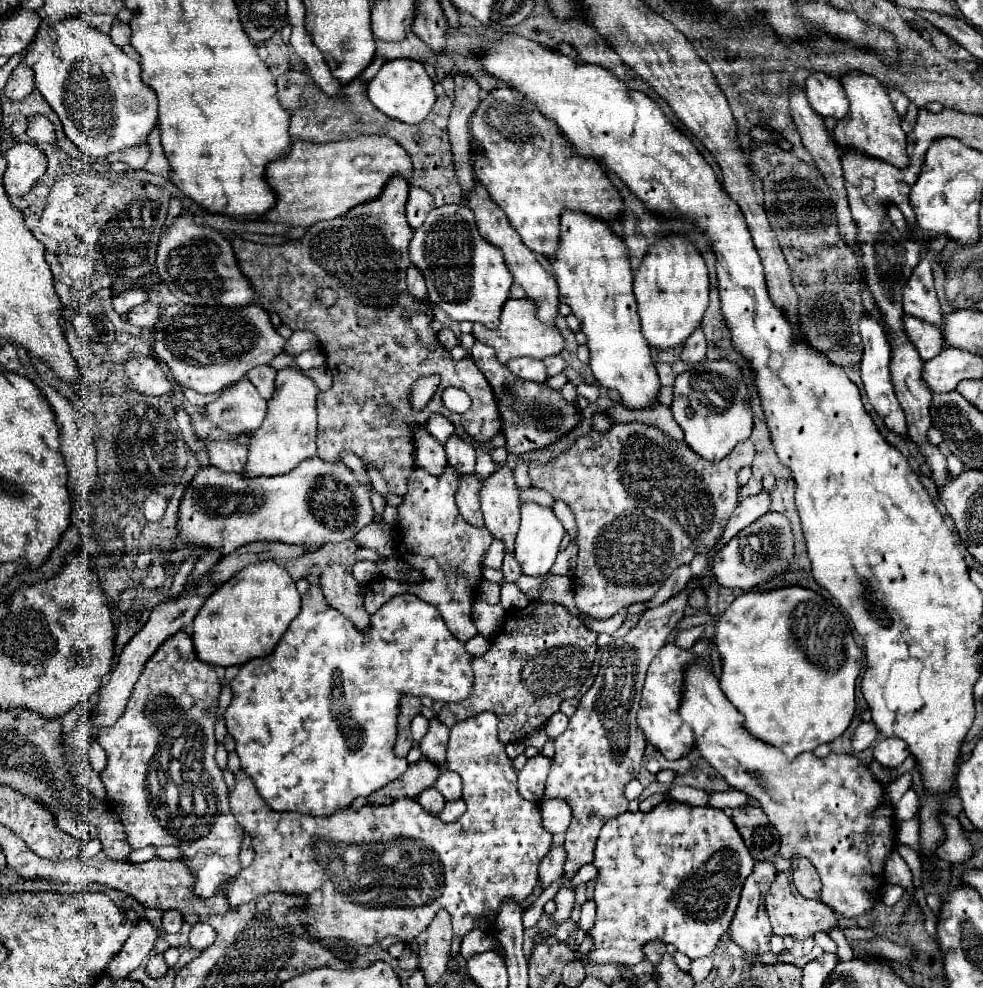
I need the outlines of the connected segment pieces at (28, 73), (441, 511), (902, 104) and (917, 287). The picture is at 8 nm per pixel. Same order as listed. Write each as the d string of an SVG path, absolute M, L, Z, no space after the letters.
M21 63L9 77L7 85L5 85L5 95L9 95L9 99L13 101L21 101L25 99L25 95L29 95L29 91L33 91L33 69L25 63Z
M449 467L441 479L429 475L423 469L413 471L409 479L409 491L403 497L403 505L399 507L399 535L403 545L399 545L399 555L417 571L425 571L425 583L399 583L393 579L377 579L365 585L365 607L369 613L375 613L381 605L385 605L391 597L411 593L421 601L437 607L445 625L459 641L469 641L477 635L477 627L471 619L471 603L473 591L481 581L481 557L493 543L493 537L485 527L469 525L457 505L455 491L459 485L459 475Z
M889 91L889 99L891 99L891 103L895 105L897 113L899 113L901 117L905 117L905 113L907 113L907 105L909 105L909 99L905 99L905 95L901 95L901 91Z
M944 235L929 242L927 257L921 259L921 263L913 269L913 275L905 283L903 291L903 309L907 315L917 317L921 321L927 321L931 325L941 327L943 325L943 313L939 307L939 299L933 287L933 273L931 273L931 261L933 257L946 246L950 239Z

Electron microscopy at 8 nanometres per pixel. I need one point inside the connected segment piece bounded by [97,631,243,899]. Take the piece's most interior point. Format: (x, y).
(162, 750)

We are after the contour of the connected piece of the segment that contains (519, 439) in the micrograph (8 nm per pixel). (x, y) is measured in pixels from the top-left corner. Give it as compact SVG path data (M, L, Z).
M475 341L471 349L471 357L475 365L481 369L489 385L493 387L493 395L497 399L497 409L501 415L501 433L505 435L505 449L513 455L523 455L527 451L545 449L553 443L557 443L561 437L565 437L571 429L577 427L581 419L581 409L577 403L569 403L563 399L561 391L555 391L547 387L545 383L535 381L523 381L517 375L513 375L507 365L499 363L495 357L493 347L487 347L485 343Z

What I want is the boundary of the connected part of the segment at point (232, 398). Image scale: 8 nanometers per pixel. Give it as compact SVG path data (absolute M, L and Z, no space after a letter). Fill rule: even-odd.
M247 379L227 387L221 397L207 405L207 417L229 433L257 429L267 413L267 401L261 399L253 383Z

